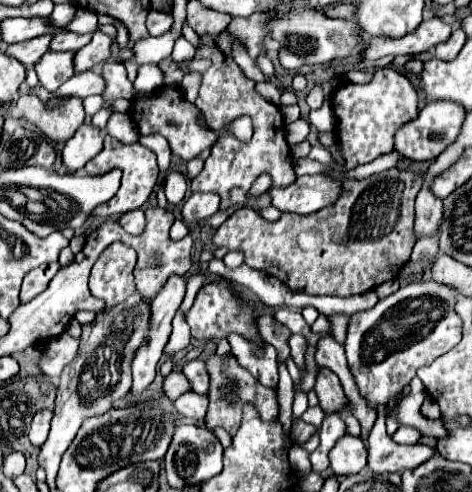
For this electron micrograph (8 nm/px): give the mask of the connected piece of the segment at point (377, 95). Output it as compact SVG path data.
M380 67L368 85L356 85L350 81L340 83L332 93L330 103L336 119L340 153L346 161L346 171L394 151L394 133L404 123L418 117L416 87L404 73L392 67Z

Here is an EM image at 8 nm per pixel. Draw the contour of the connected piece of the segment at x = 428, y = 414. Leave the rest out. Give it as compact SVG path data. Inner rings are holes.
M426 397L426 399L424 399L420 413L422 413L422 417L426 417L426 419L438 419L438 417L440 417L440 409L438 409L438 403L434 401L434 397Z

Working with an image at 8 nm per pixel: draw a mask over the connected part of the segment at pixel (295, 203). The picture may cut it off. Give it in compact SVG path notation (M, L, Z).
M302 175L286 189L272 187L270 199L282 213L314 213L332 205L340 195L340 183L328 175Z

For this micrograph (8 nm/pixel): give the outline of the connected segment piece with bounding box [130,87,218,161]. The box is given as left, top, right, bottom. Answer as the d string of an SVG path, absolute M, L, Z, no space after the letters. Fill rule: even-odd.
M164 87L162 93L154 95L154 97L148 97L148 99L138 99L130 107L130 117L136 123L138 131L142 135L160 133L170 143L172 153L176 153L184 161L190 161L190 159L198 157L204 149L208 149L210 145L214 145L218 141L216 131L198 125L198 115L200 113L198 113L196 105L188 103L178 87Z

